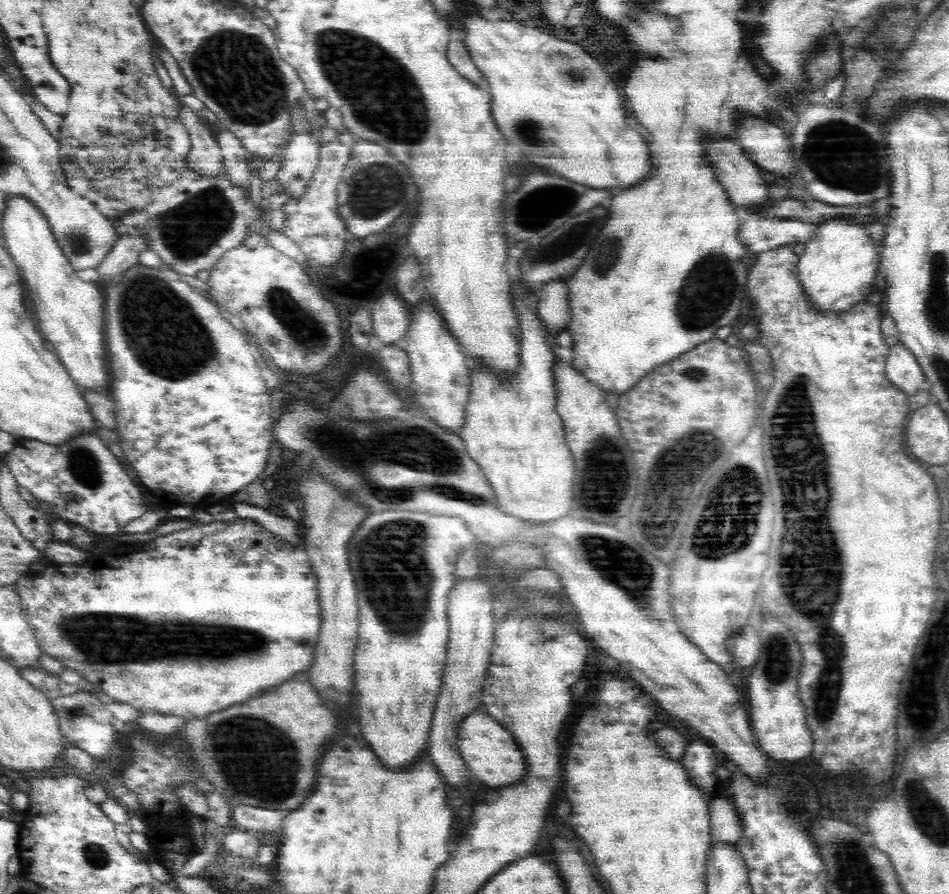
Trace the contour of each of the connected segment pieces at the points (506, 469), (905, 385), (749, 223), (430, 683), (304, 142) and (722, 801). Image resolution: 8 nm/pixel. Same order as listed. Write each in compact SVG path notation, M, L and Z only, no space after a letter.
M516 277L516 316L520 316L519 367L516 376L508 384L496 384L496 376L488 372L488 368L473 368L471 387L466 408L467 418L459 435L463 438L468 455L480 465L490 488L496 493L494 504L505 512L506 516L521 520L521 523L548 524L559 521L573 514L575 494L575 462L568 443L564 438L564 423L556 414L556 387L553 386L552 352L554 352L554 336L550 335L542 323L542 317L536 313L534 305L538 302L535 292L527 290L524 283Z
M898 342L891 346L888 353L884 376L892 386L900 388L906 395L917 394L922 390L924 383L924 371L916 357Z
M744 215L739 228L739 240L747 244L749 252L756 255L782 245L807 243L817 225L796 219L773 219L760 215Z
M393 509L392 511L376 511L355 530L347 544L348 561L351 565L351 571L355 577L355 589L358 592L357 603L359 604L358 642L355 648L355 690L358 692L358 713L359 728L368 746L376 753L378 759L382 761L383 766L388 766L391 770L400 770L406 766L412 766L427 750L429 732L431 731L431 720L434 716L435 704L439 697L442 680L444 676L444 667L446 660L446 646L448 644L449 620L446 608L448 608L448 594L452 590L453 584L456 584L456 563L462 552L467 547L475 545L477 538L469 529L468 524L460 518L448 518L448 516L436 516L428 512L406 511L403 509Z
M299 129L292 134L290 141L282 152L283 160L276 179L279 190L286 190L289 198L297 198L309 185L321 160L321 149L310 129Z
M723 796L711 799L710 811L711 842L734 844L742 836L741 818L736 805Z

